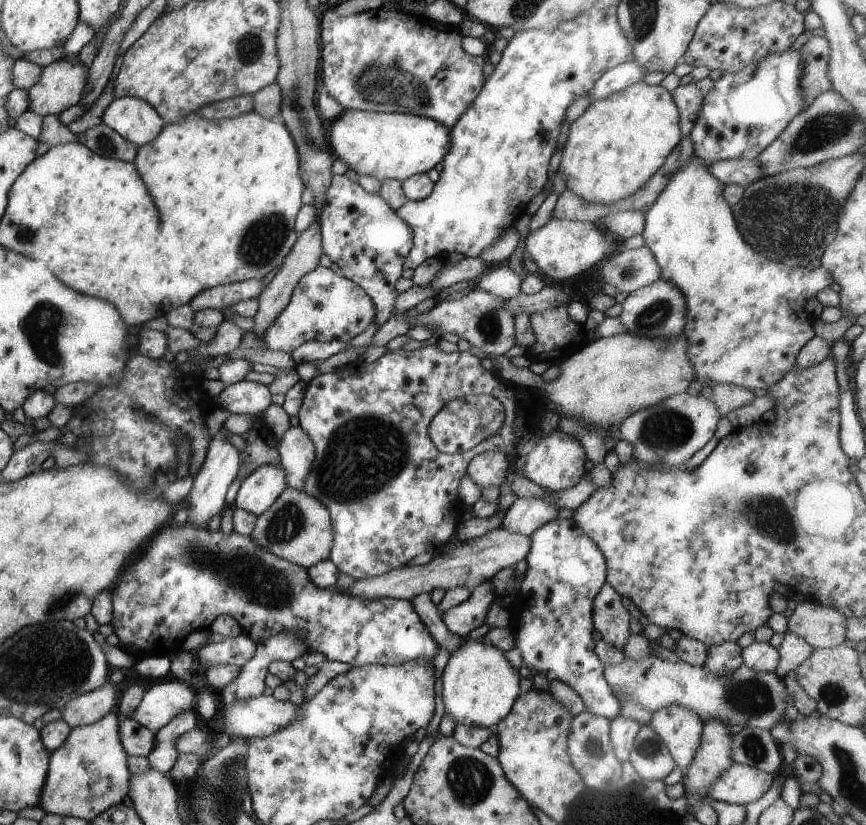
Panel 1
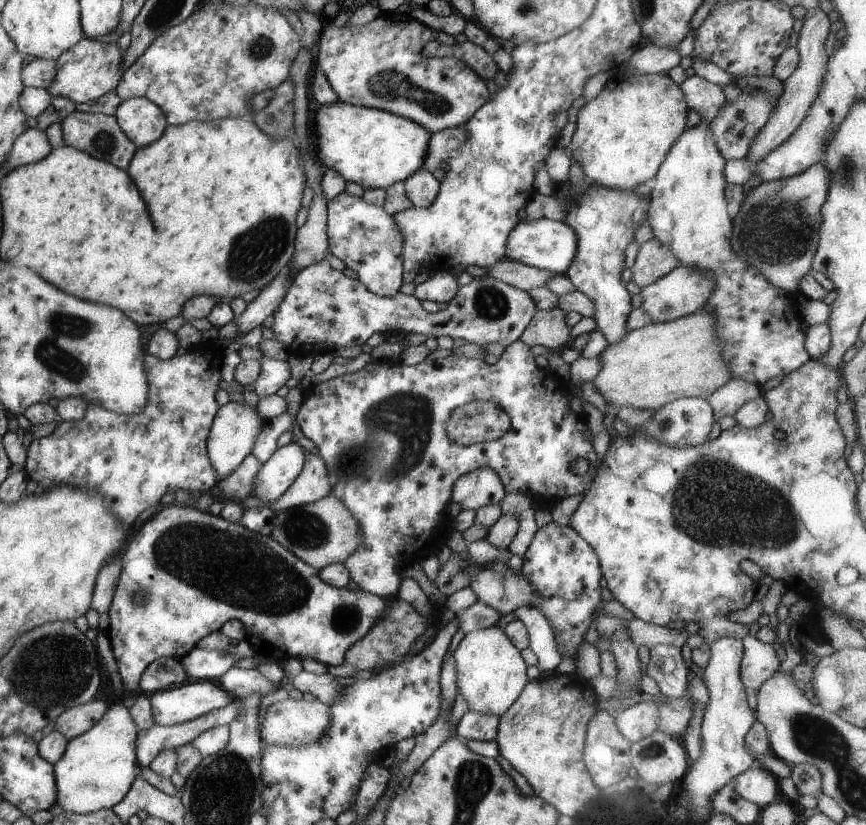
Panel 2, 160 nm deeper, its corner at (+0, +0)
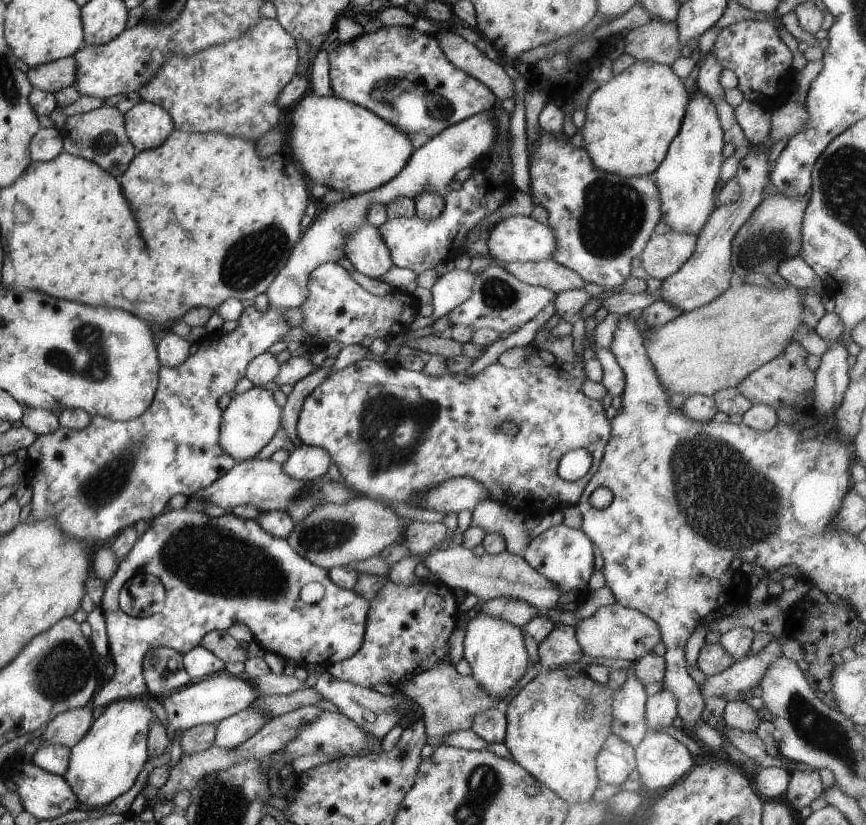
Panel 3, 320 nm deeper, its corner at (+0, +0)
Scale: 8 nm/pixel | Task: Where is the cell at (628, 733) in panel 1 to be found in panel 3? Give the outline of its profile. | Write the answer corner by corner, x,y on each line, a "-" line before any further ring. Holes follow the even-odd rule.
661,685
655,694
647,697
644,719
649,732
670,724
676,715
676,702
673,693

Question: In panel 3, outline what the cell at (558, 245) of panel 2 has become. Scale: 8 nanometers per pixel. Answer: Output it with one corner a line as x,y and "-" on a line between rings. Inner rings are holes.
516,215
496,222
490,228
486,242
488,254
495,262
501,261
503,264
513,261
542,261
550,259
556,249
556,235
553,234
547,224
533,220
530,216
524,217

